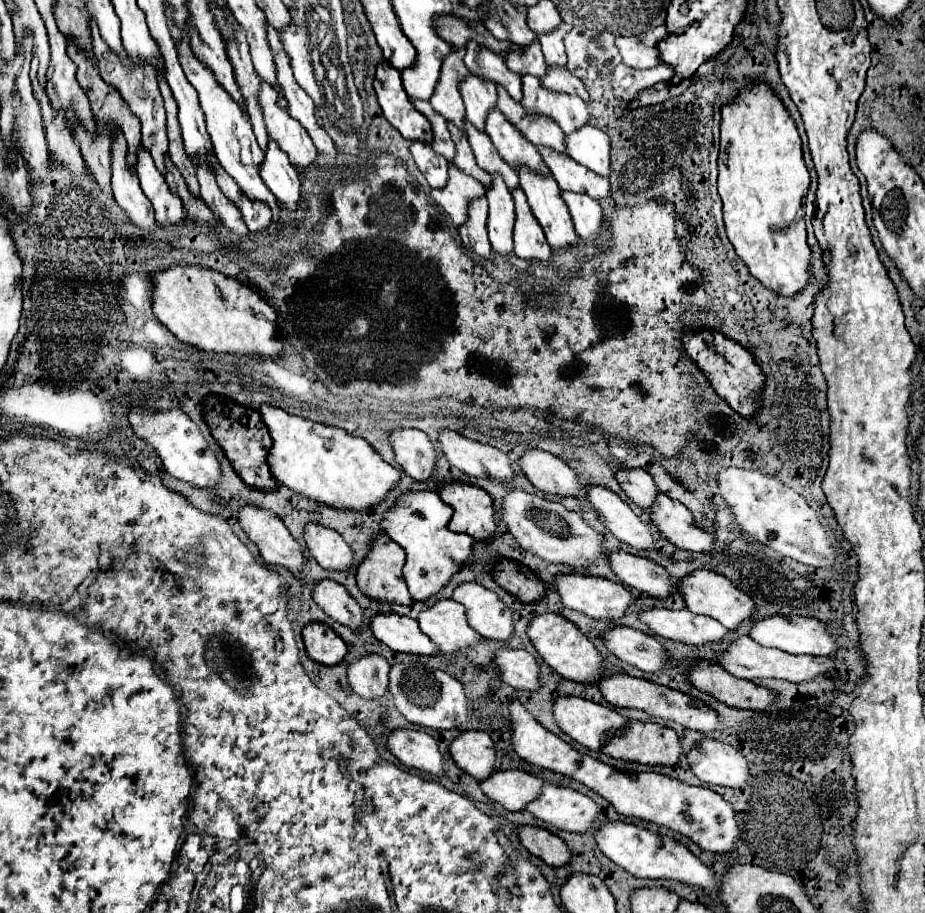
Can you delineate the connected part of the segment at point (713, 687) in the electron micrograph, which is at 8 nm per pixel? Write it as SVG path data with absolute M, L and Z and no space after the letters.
M698 661L698 665L692 667L686 677L700 691L716 697L728 707L766 711L778 703L778 695L774 695L772 691L758 687L752 681L738 679L724 671L720 665L712 665L706 661Z

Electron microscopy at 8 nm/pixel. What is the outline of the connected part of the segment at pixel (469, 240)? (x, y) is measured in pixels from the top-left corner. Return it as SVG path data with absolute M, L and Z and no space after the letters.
M484 197L474 199L468 209L468 223L460 227L460 237L466 249L480 255L486 261L492 261L492 245L488 243L488 201Z

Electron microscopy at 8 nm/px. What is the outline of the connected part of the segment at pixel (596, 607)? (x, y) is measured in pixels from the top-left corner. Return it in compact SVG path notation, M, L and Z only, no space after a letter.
M562 575L556 579L562 603L592 619L618 621L630 613L634 597L630 589L602 577Z

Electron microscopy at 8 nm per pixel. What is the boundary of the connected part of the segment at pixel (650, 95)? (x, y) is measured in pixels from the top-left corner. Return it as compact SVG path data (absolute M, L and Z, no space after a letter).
M694 77L684 81L684 83L658 83L646 91L640 91L638 97L630 103L630 107L642 107L642 105L654 105L654 103L660 103L660 101L666 101L666 99L672 99L672 97L678 97L682 95L690 85L694 83Z

